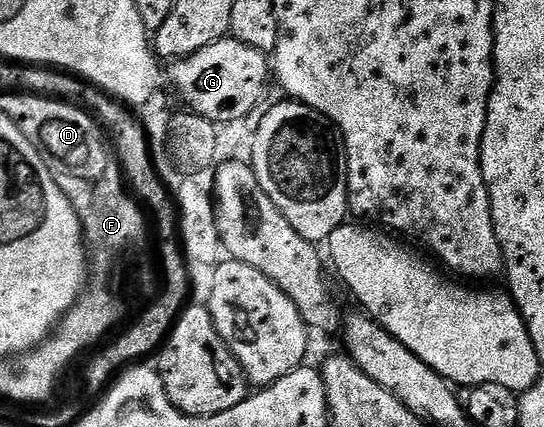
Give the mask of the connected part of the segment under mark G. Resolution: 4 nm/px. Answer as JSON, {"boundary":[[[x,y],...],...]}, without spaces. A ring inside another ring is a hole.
{"boundary":[[[231,36],[220,38],[207,48],[199,48],[186,58],[176,59],[168,67],[167,78],[177,85],[181,98],[188,109],[213,123],[227,120],[243,120],[271,82],[271,62],[255,48],[235,40]]]}

